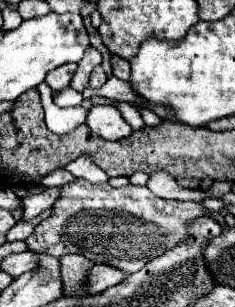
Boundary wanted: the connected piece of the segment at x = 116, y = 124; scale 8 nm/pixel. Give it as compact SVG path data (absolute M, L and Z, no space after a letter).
M93 106L85 124L105 140L123 140L133 132L115 106Z

